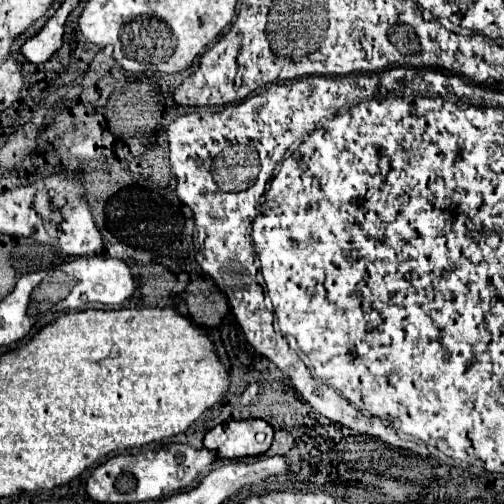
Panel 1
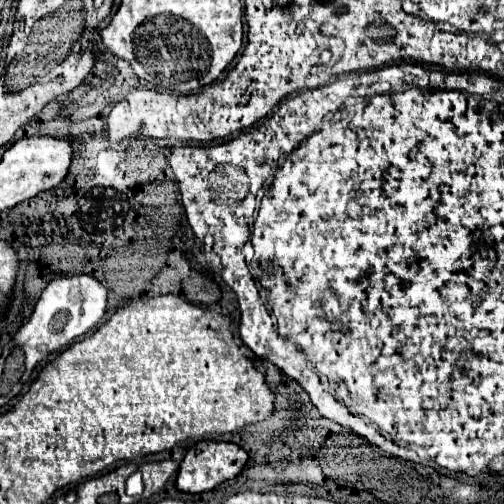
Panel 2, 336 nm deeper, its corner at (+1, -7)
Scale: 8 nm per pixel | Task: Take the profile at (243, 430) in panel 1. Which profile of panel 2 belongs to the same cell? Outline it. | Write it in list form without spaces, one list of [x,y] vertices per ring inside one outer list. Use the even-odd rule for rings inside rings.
[[[200,441],[188,449],[180,463],[180,471],[176,475],[176,489],[182,493],[204,493],[214,489],[218,483],[236,477],[248,461],[248,453],[242,451],[234,443],[218,443],[218,441]]]

